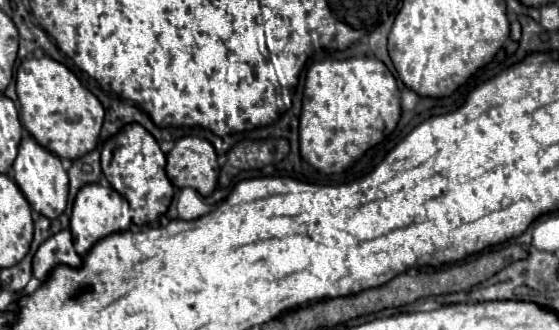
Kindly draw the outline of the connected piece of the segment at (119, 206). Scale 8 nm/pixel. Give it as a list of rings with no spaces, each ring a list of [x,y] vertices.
[[[87,183],[81,187],[81,191],[75,197],[73,203],[73,213],[71,213],[71,233],[73,233],[73,243],[75,251],[85,257],[89,249],[103,237],[117,233],[117,231],[127,231],[131,227],[131,209],[129,203],[111,187],[111,185],[101,185],[101,183]]]

